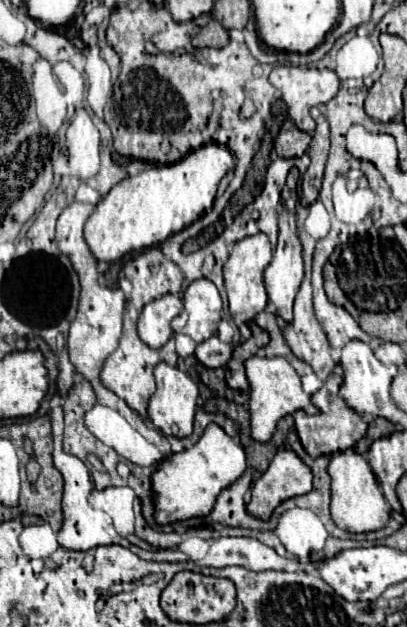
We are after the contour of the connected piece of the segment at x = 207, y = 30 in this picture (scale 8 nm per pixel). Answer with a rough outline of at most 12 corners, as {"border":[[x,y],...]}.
{"border":[[212,19],[192,45],[224,47],[228,43],[228,31]]}

